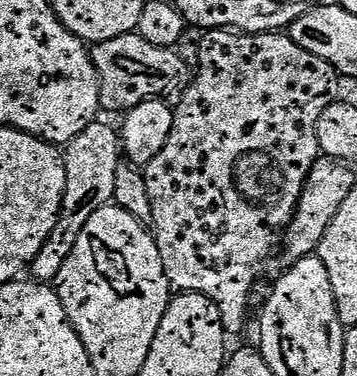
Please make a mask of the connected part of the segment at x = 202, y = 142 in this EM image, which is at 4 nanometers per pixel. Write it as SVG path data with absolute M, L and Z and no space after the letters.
M212 30L205 35L206 51L202 54L202 63L196 73L189 79L188 85L181 91L182 99L173 107L174 123L168 136L168 144L144 167L148 184L148 200L152 200L152 223L156 231L160 256L164 260L164 272L174 294L203 294L216 304L222 317L222 327L227 335L234 336L246 326L246 317L250 314L250 293L258 282L261 262L270 258L270 253L277 251L284 242L284 231L294 218L306 181L316 160L320 157L318 148L318 125L324 108L328 108L339 97L338 82L340 75L328 60L320 60L308 48L302 48L290 38L289 33L246 34L242 30Z

